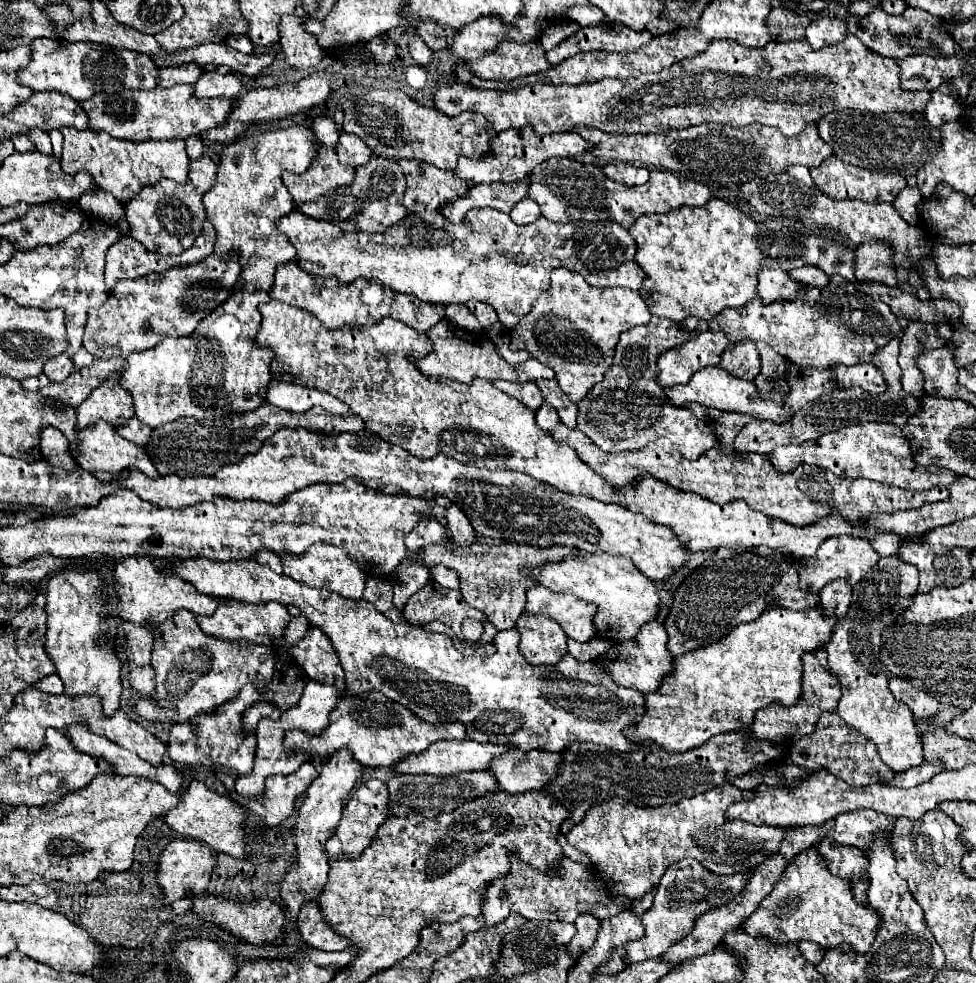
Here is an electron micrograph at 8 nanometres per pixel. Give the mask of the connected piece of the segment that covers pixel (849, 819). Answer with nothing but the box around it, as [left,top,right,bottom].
[834,809,892,855]

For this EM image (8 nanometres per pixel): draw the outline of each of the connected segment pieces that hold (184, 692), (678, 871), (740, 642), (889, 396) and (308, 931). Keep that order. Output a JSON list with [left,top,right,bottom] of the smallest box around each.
[[136,611,274,725],[624,859,748,965],[624,607,834,753],[734,337,918,453],[296,903,350,951]]

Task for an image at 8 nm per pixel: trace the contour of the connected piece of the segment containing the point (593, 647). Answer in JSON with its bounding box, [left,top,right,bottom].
[568,639,612,661]

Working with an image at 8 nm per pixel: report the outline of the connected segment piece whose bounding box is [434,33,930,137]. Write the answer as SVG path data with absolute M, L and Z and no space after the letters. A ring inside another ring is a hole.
M846 33L844 41L836 45L822 47L814 51L808 47L806 39L776 43L770 41L764 47L744 47L730 39L710 41L706 51L696 53L690 59L680 59L672 67L666 67L652 75L638 75L632 79L602 79L584 85L526 85L518 91L490 91L490 89L470 89L468 85L454 83L450 87L440 87L434 95L436 107L446 115L460 115L462 111L482 113L492 127L500 133L506 129L522 129L530 125L538 135L564 133L574 125L596 127L606 133L660 133L666 129L686 129L700 123L720 123L732 127L744 127L748 123L762 123L782 129L784 135L792 137L804 129L806 123L818 121L822 115L840 109L862 109L870 113L912 113L922 111L930 101L928 91L906 91L900 87L900 67L892 57L880 57L872 53L854 35Z

